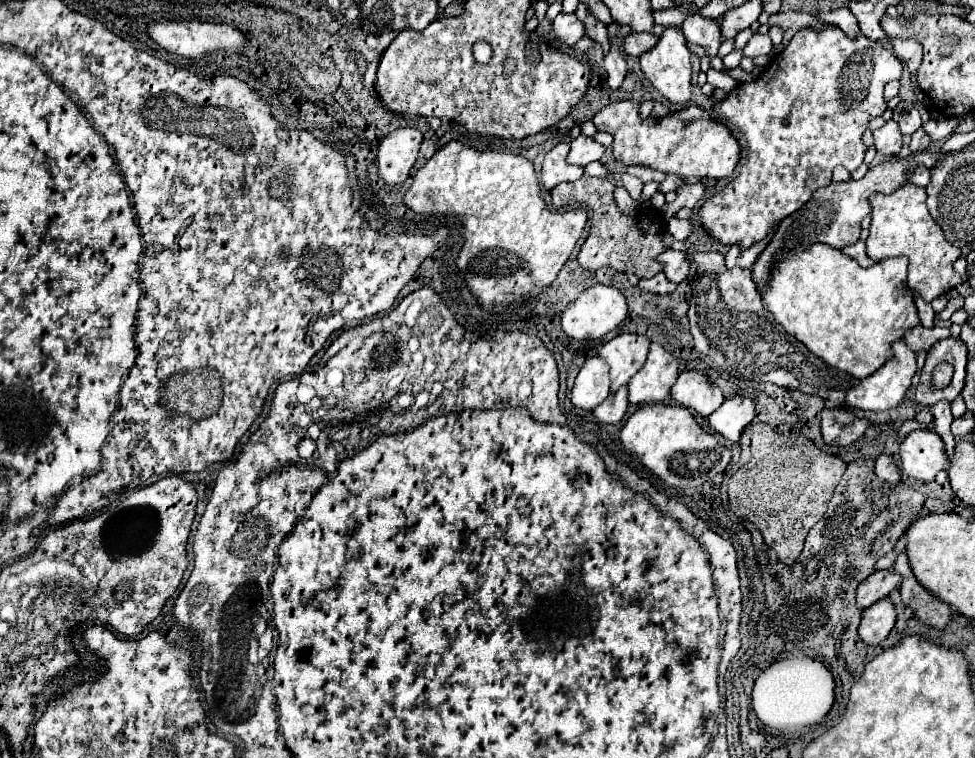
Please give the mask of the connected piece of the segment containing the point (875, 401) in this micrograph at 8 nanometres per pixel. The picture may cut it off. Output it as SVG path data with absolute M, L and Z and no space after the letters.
M896 342L894 344L894 356L892 360L888 360L874 376L862 380L860 384L852 386L848 392L846 392L846 402L842 404L844 410L864 410L864 412L884 412L884 410L890 410L890 408L896 408L906 390L910 388L910 380L916 372L916 356L914 352L906 346L906 342Z

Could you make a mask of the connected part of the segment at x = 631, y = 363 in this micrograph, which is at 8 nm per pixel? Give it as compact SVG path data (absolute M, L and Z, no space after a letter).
M618 334L602 344L598 356L610 366L610 392L628 384L628 380L644 366L650 340L638 334Z

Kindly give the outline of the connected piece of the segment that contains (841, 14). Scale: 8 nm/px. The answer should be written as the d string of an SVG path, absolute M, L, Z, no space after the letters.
M840 8L840 10L828 12L828 14L820 14L820 18L822 18L824 22L828 22L828 20L840 20L840 28L842 28L850 38L858 38L858 34L860 34L858 20L856 20L856 16L854 16L848 8Z

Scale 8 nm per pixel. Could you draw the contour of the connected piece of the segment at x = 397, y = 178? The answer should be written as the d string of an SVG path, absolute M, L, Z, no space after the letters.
M396 128L378 144L376 164L384 184L402 184L416 162L422 134L416 128Z

